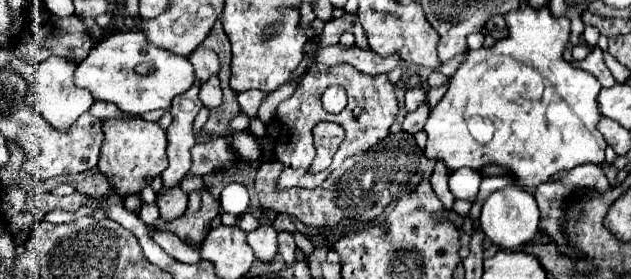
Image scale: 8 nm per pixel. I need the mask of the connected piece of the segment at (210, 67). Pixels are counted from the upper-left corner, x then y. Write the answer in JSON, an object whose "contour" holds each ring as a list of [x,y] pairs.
{"contour":[[[197,50],[189,56],[189,60],[195,68],[195,80],[201,84],[219,72],[219,58],[213,50]]]}

